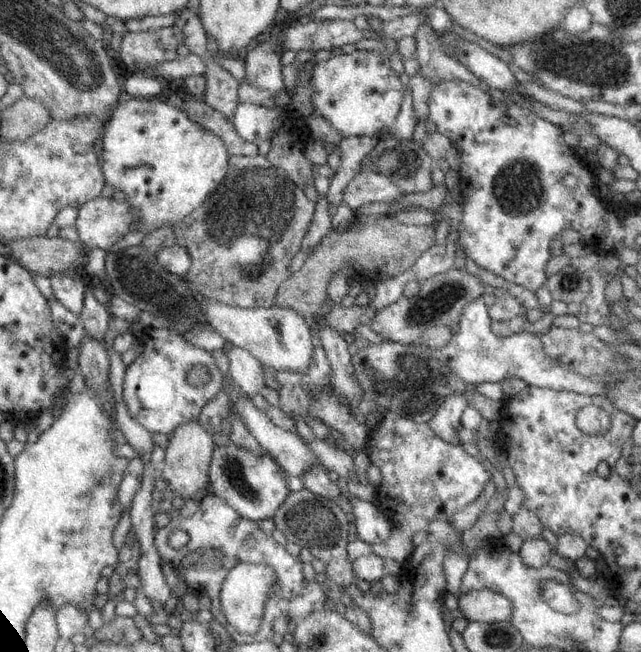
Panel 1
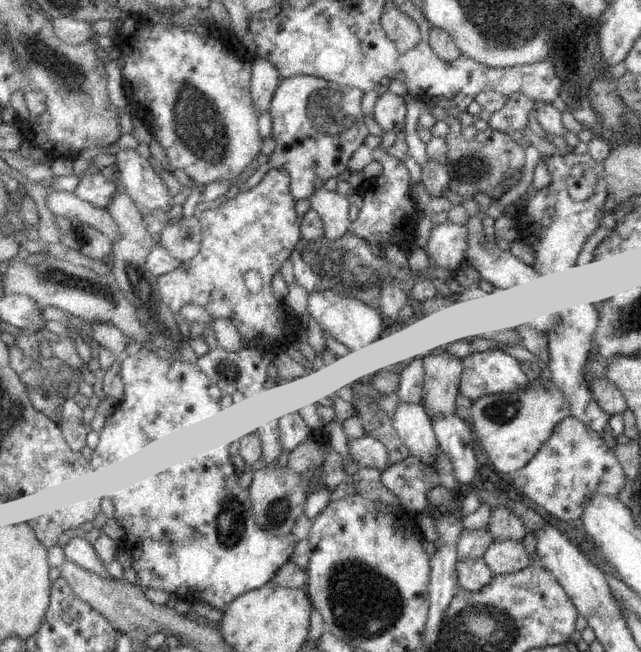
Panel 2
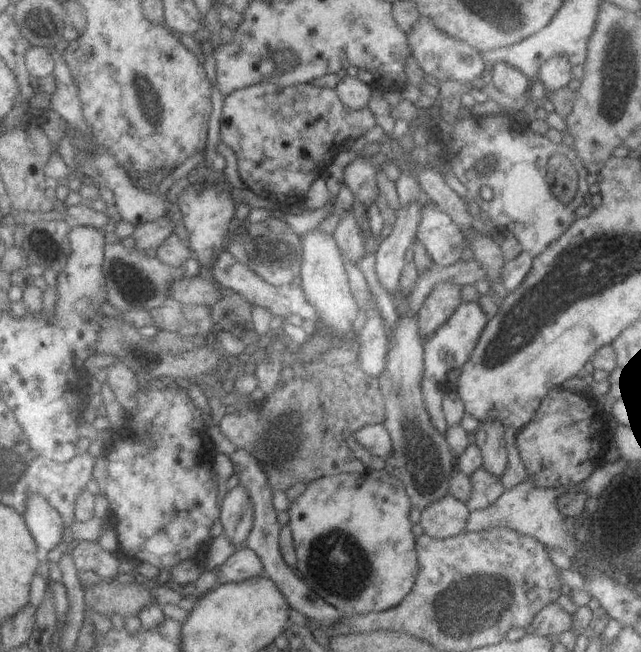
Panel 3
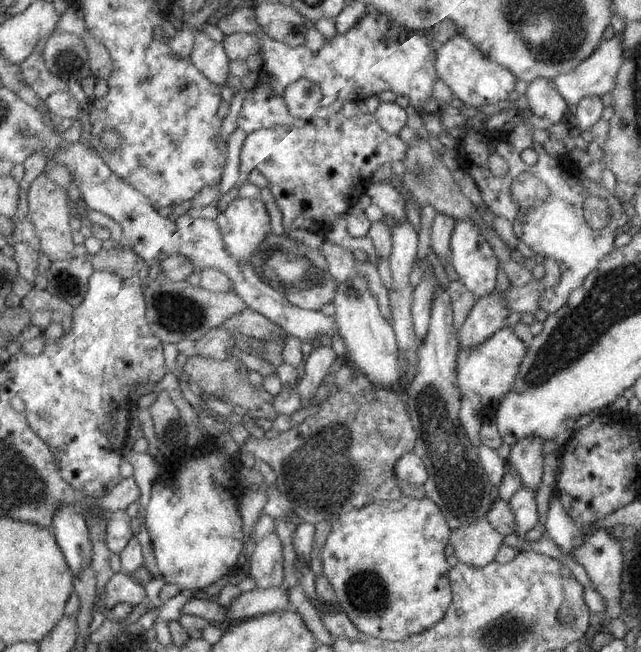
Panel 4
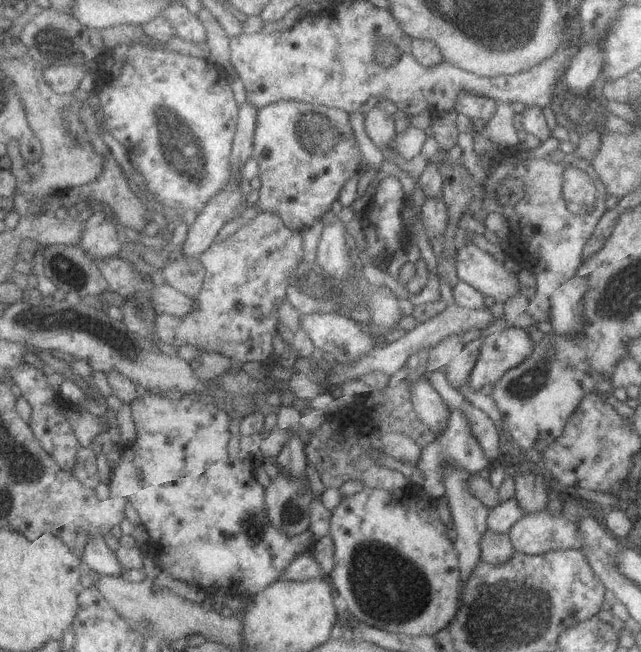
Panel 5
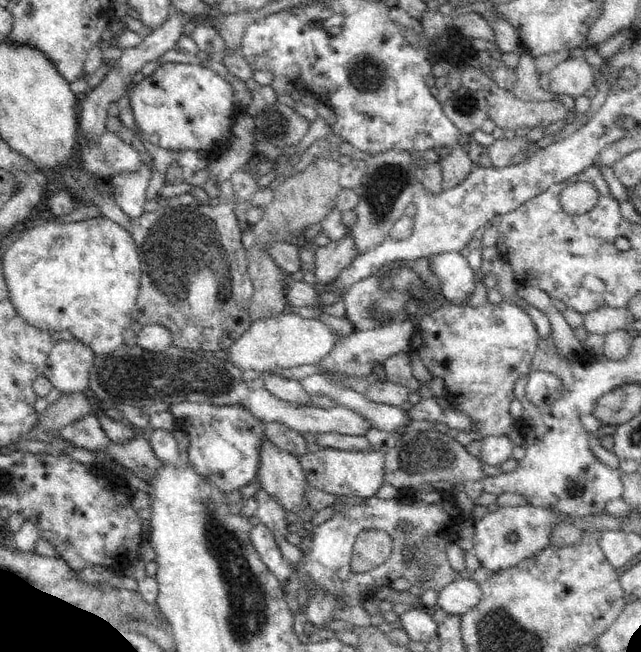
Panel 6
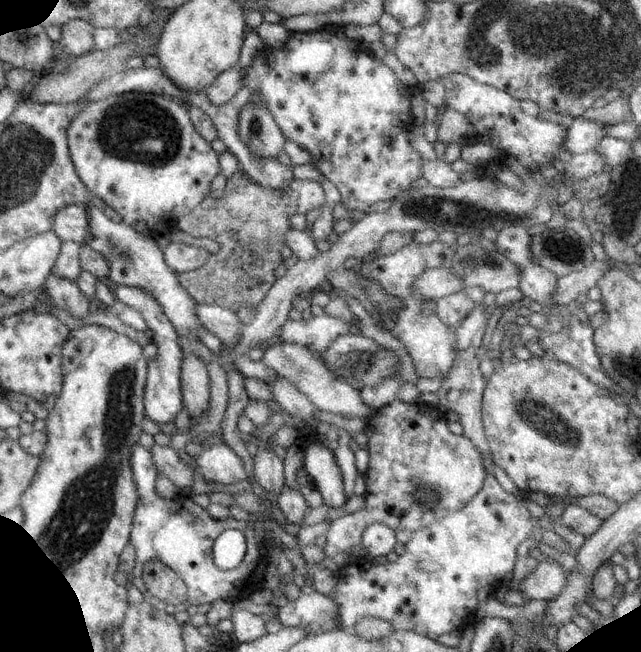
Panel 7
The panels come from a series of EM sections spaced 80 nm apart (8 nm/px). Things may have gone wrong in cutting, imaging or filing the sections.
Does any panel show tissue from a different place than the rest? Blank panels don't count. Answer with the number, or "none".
none

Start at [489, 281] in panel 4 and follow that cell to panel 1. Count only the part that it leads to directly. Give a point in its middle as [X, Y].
[255, 485]

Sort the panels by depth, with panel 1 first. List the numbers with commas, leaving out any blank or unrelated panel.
1, 6, 4, 3, 7, 5, 2

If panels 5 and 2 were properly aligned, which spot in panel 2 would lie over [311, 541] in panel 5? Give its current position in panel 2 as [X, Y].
[286, 552]

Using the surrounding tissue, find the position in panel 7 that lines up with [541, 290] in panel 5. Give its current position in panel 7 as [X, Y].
[148, 483]

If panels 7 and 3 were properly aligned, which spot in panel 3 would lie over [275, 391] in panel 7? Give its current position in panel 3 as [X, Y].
[367, 276]

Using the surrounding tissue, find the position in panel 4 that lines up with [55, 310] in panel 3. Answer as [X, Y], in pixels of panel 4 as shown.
[93, 337]

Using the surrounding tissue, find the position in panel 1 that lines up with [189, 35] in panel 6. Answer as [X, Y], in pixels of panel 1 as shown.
[400, 48]

